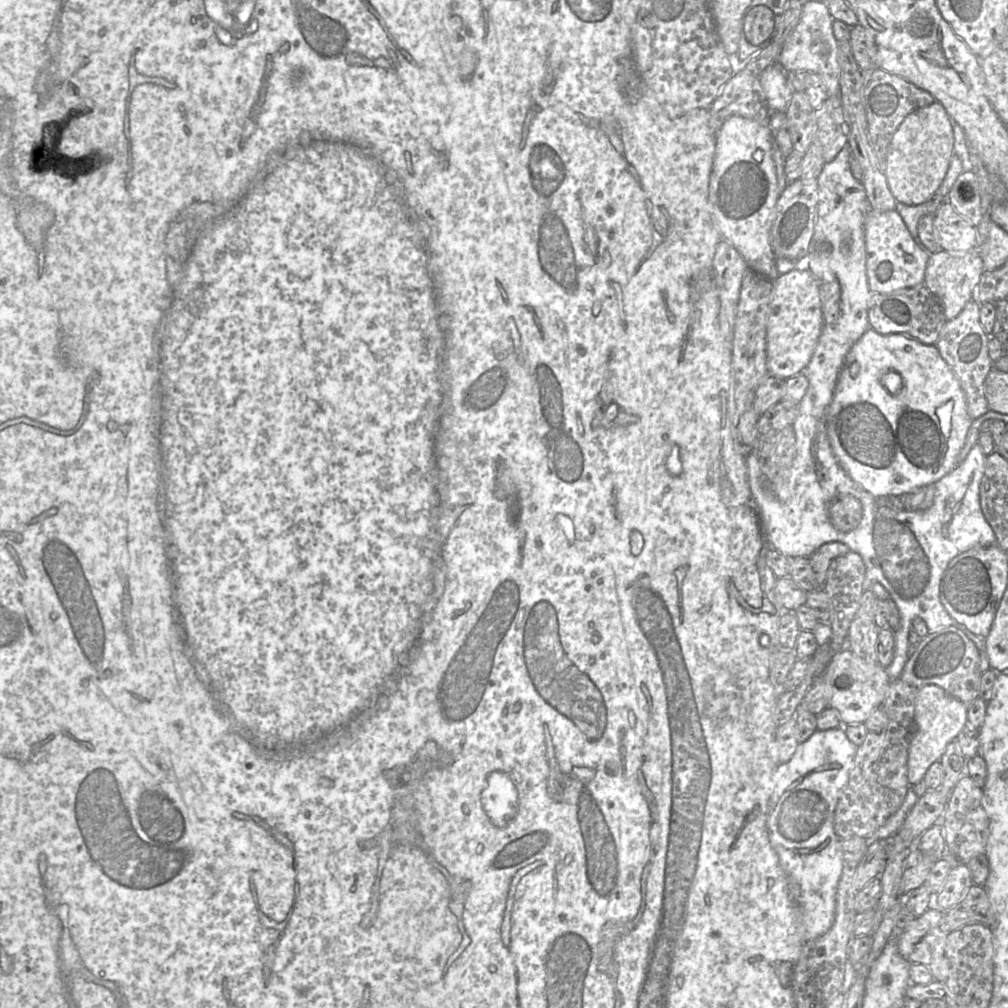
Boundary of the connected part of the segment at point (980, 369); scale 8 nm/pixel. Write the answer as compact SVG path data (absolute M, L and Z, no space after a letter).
M970 300L955 318L947 320L934 344L959 382L965 396L967 413L972 421L990 411L985 395L985 381L994 368L994 362L988 353L989 339L990 335L980 323L980 305Z

